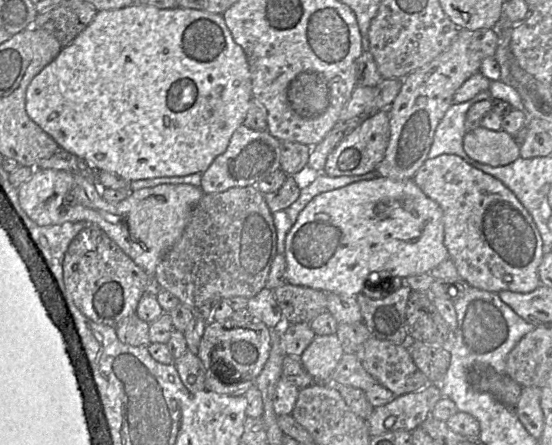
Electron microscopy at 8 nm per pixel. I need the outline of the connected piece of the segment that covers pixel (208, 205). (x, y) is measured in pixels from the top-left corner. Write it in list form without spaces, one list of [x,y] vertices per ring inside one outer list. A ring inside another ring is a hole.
[[[255,185],[233,187],[201,197],[191,210],[181,237],[164,255],[153,276],[163,289],[194,310],[208,300],[229,300],[240,296],[250,299],[266,286],[272,262],[277,254],[276,248],[276,228],[264,195]]]

